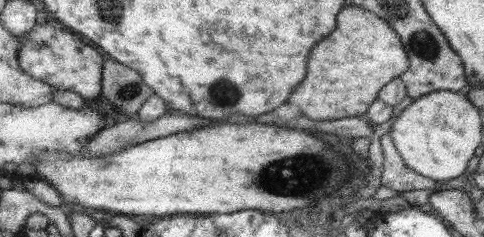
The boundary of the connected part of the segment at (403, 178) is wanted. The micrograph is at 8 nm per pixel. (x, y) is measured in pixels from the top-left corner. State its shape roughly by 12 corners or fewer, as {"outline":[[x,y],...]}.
{"outline":[[390,133],[380,136],[381,184],[396,191],[441,184],[408,168]]}

